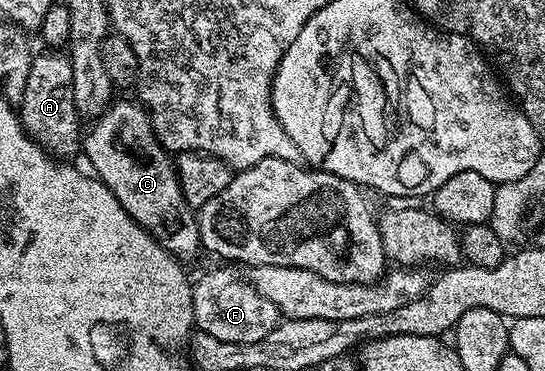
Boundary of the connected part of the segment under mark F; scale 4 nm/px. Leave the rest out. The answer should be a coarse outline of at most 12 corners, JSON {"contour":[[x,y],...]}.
{"contour":[[242,274],[196,278],[194,326],[220,341],[260,341],[277,305]]}

